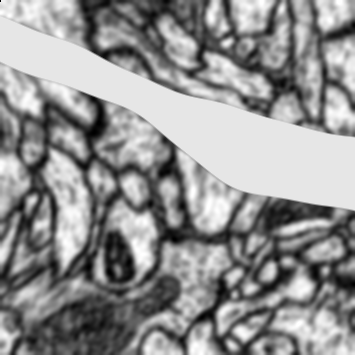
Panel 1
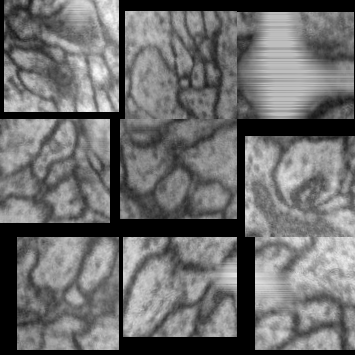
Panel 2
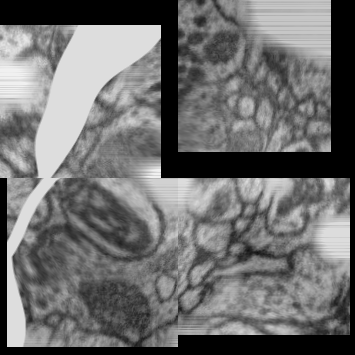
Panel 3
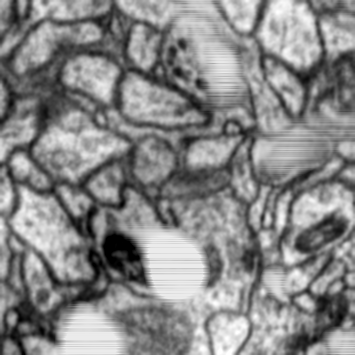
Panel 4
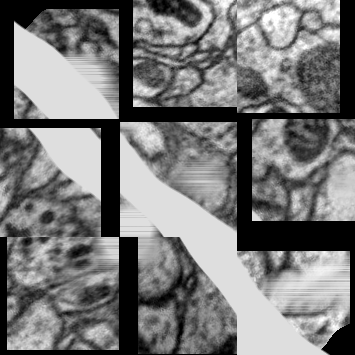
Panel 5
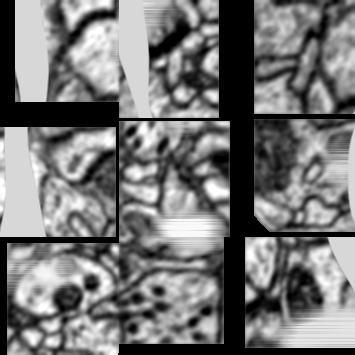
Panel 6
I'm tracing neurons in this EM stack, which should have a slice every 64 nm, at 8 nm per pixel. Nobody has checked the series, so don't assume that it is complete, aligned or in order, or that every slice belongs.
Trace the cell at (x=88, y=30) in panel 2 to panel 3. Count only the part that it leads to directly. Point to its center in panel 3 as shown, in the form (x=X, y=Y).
(x=246, y=142)

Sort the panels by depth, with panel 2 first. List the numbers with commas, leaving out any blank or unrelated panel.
2, 1, 4, 5, 6, 3

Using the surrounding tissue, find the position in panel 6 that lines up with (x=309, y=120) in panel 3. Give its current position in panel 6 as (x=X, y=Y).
(x=115, y=261)

